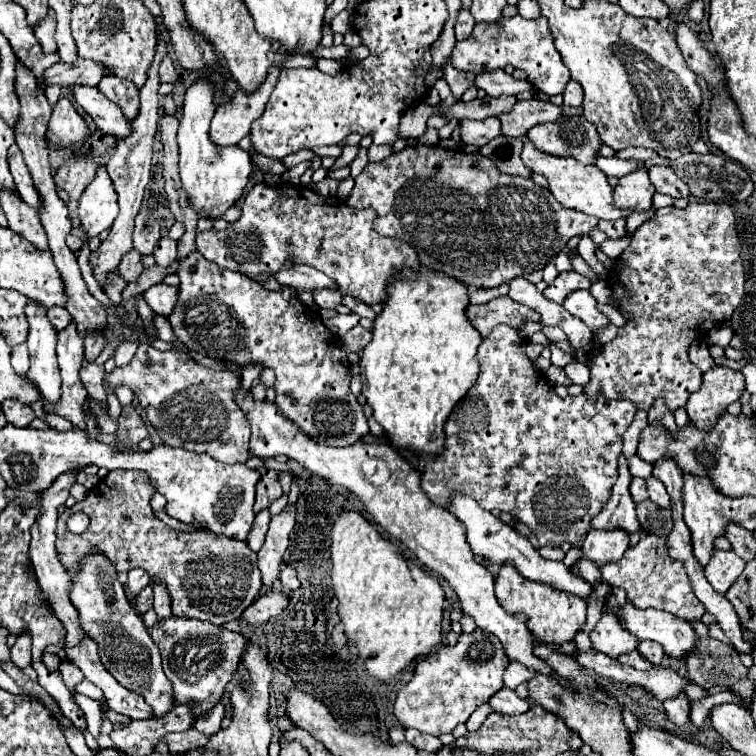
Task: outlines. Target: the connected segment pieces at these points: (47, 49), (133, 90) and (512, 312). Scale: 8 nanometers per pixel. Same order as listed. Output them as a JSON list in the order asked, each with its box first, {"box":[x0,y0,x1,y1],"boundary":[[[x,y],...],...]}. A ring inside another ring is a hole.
[{"box":[35,9,57,53],"boundary":[[[49,9],[47,19],[43,19],[37,27],[35,27],[35,37],[43,49],[43,53],[57,53],[57,43],[55,43],[55,13],[53,9]]]},{"box":[97,75,139,121],"boundary":[[[107,75],[99,81],[97,89],[109,101],[119,105],[129,121],[133,121],[135,113],[139,113],[139,89],[135,85],[131,85],[131,81]]]},{"box":[465,295,539,337],"boundary":[[[509,295],[495,297],[483,305],[469,305],[465,313],[467,313],[471,325],[483,337],[489,337],[489,333],[501,323],[515,327],[515,329],[519,329],[529,319],[539,323],[539,313],[535,313],[533,309],[523,309],[523,305],[515,303]]]}]

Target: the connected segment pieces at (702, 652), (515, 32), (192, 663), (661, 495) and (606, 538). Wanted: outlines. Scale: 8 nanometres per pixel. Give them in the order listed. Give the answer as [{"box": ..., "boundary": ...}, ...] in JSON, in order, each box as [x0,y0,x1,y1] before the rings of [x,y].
[{"box":[683,637,753,701],"boundary":[[[697,637],[695,649],[683,657],[687,665],[687,677],[701,685],[729,685],[731,691],[741,693],[747,701],[753,695],[753,685],[747,681],[747,667],[741,663],[739,653],[713,637]]]},{"box":[451,15,571,97],"boundary":[[[521,15],[503,19],[503,29],[499,29],[499,33],[495,33],[491,25],[475,25],[469,39],[455,43],[451,51],[451,63],[459,71],[469,71],[475,75],[513,65],[515,69],[523,69],[529,75],[529,83],[549,97],[563,93],[571,79],[569,69],[565,67],[559,51],[553,45],[553,37],[545,17],[531,21],[523,19]]]},{"box":[149,617,245,715],"boundary":[[[169,617],[167,621],[159,621],[149,631],[153,641],[157,643],[161,657],[163,657],[163,671],[167,679],[173,683],[175,689],[175,703],[193,703],[195,715],[203,715],[207,709],[211,709],[223,695],[225,685],[231,681],[231,669],[241,661],[241,655],[245,653],[245,639],[239,633],[227,631],[223,627],[217,627],[207,621],[199,619],[183,619],[183,617]]]},{"box":[647,477,671,509],"boundary":[[[655,477],[647,479],[647,491],[649,491],[649,497],[655,505],[659,505],[663,509],[671,509],[671,497],[669,497],[665,485],[659,483]]]},{"box":[581,531,629,567],"boundary":[[[589,531],[585,537],[581,551],[587,561],[595,567],[603,567],[607,563],[617,563],[629,547],[629,535],[623,531]]]}]

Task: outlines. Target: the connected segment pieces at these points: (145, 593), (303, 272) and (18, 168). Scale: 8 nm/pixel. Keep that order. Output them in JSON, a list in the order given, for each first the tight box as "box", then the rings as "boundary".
[{"box":[135,585,153,615],"boundary":[[[147,585],[147,587],[135,597],[135,609],[143,615],[143,613],[147,613],[147,611],[151,609],[151,605],[153,605],[153,587]]]},{"box":[275,265,339,293],"boundary":[[[293,265],[291,269],[283,269],[275,275],[275,279],[297,291],[313,293],[315,289],[339,289],[339,285],[331,277],[327,277],[323,271],[317,271],[309,265]]]},{"box":[7,145,39,209],"boundary":[[[11,145],[9,147],[7,161],[9,161],[9,169],[11,169],[11,175],[15,179],[15,185],[17,185],[17,191],[21,195],[21,199],[27,205],[33,205],[35,209],[39,209],[39,195],[35,193],[35,187],[33,187],[33,181],[31,181],[31,175],[29,175],[29,169],[27,169],[27,165],[25,165],[25,161],[23,161],[17,145]]]}]

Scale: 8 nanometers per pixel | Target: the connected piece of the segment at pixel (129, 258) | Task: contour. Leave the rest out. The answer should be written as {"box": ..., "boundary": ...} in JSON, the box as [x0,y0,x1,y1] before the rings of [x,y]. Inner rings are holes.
{"box":[119,249,143,283],"boundary":[[[133,249],[123,257],[123,261],[121,261],[121,265],[119,265],[119,277],[123,279],[123,281],[127,281],[127,283],[131,283],[131,281],[137,281],[137,277],[139,277],[139,273],[143,271],[143,265],[141,265],[141,255],[139,253],[135,253]]]}

